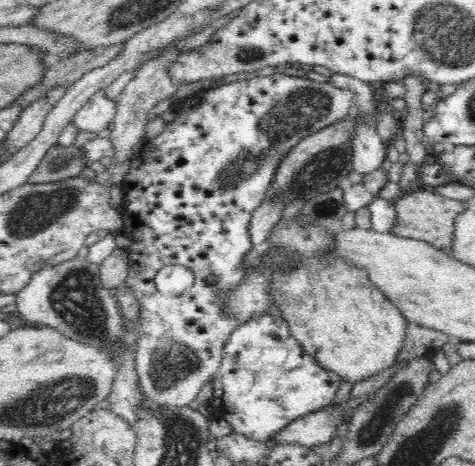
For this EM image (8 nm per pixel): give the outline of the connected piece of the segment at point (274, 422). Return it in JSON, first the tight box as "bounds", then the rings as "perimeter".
{"bounds":[208,315,341,441],"perimeter":[[[264,315],[252,318],[236,328],[224,344],[224,357],[217,373],[212,375],[212,400],[208,406],[214,419],[225,420],[234,432],[257,441],[266,441],[269,436],[297,418],[306,417],[323,407],[328,407],[335,398],[341,377],[322,368],[308,356],[302,345],[289,333],[288,323],[282,317]]]}

